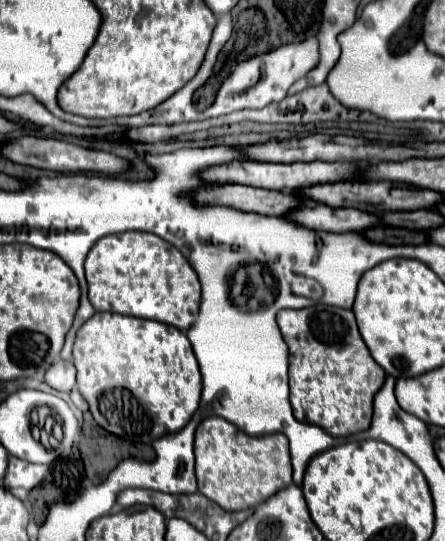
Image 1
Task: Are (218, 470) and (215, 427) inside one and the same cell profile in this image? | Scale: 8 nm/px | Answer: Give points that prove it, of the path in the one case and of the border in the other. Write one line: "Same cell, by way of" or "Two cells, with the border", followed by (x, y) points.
Same cell, by way of (219, 449)

